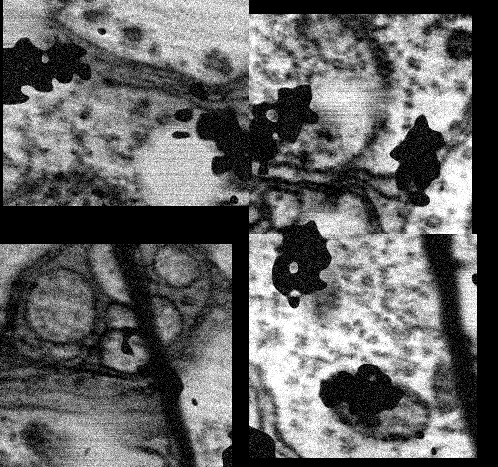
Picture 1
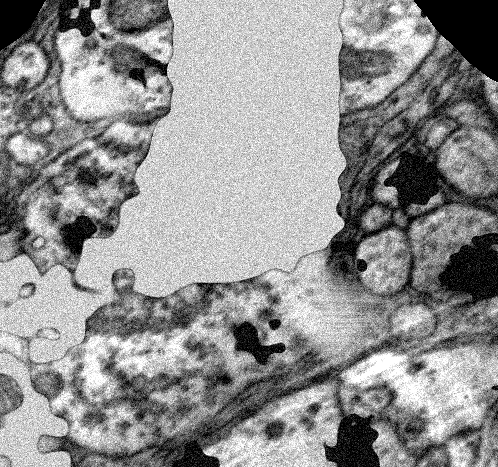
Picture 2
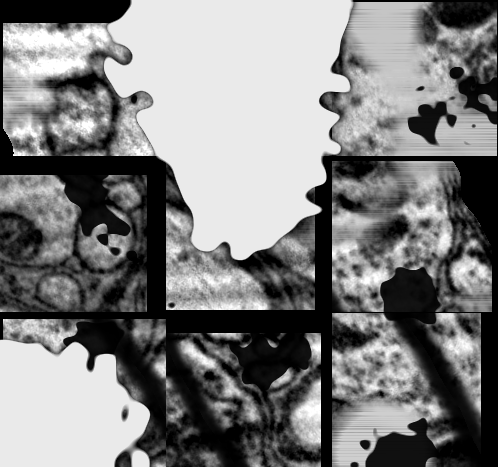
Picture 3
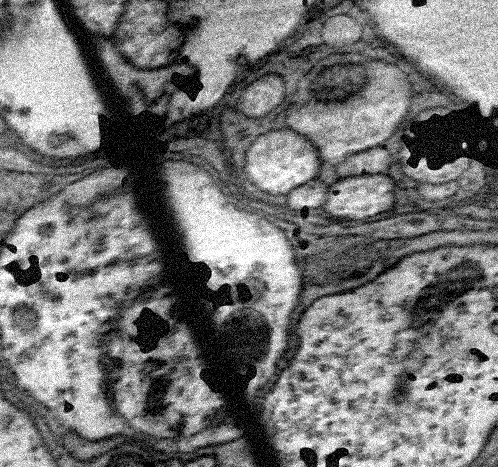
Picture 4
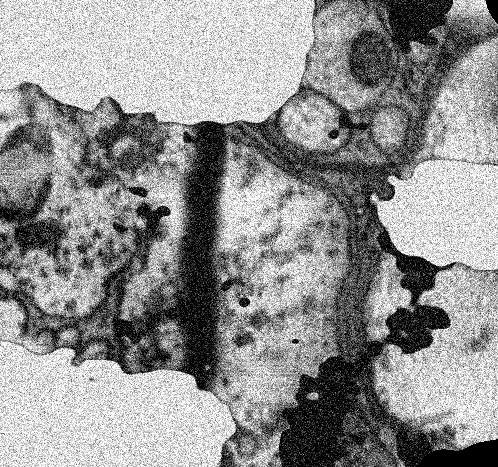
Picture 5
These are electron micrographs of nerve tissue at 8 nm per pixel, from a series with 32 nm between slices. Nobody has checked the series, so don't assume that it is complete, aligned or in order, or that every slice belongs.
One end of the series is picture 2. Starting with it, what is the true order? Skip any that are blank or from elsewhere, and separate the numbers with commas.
2, 1, 4, 3, 5

